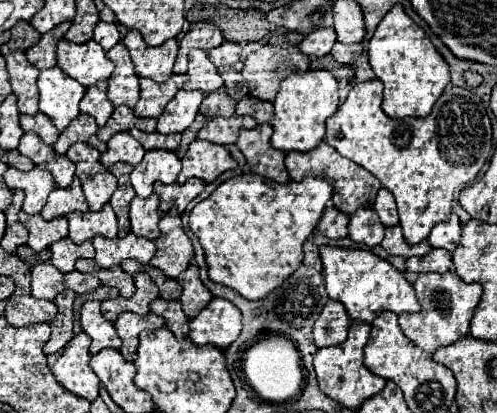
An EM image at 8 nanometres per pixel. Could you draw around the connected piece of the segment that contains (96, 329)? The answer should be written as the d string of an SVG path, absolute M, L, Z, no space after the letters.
M87 301L87 303L83 303L83 309L81 309L81 327L91 337L91 347L89 347L91 355L99 353L105 347L113 347L113 349L121 347L121 339L119 339L115 327L113 327L113 323L107 321L101 315L99 301Z

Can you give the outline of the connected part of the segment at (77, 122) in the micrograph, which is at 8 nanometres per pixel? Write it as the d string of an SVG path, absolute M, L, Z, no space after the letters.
M79 115L77 119L73 119L73 121L69 123L69 127L65 127L65 129L61 131L61 135L59 135L57 143L53 145L53 149L55 149L59 155L65 155L67 149L69 149L69 145L73 145L73 143L77 143L77 141L83 141L83 143L91 143L93 147L97 147L99 151L103 151L101 145L99 145L99 141L95 139L97 129L99 129L99 127L97 127L97 123L95 123L95 119L93 119L91 115Z

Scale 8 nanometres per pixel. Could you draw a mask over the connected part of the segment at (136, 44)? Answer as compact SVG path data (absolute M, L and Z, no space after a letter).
M129 29L123 45L129 49L131 61L139 77L147 77L153 81L167 81L173 73L173 63L177 57L177 39L169 39L163 45L151 47L143 41L137 29Z

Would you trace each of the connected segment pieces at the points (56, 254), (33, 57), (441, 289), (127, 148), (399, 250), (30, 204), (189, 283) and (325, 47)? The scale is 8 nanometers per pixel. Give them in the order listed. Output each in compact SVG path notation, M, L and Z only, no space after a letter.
M65 237L65 239L59 239L51 245L51 265L55 265L63 273L73 271L75 261L81 257L85 257L85 259L95 257L95 249L93 249L91 241L75 245L69 237Z
M65 21L51 29L49 33L41 35L39 43L35 43L31 49L25 51L29 63L33 63L37 69L49 69L57 63L57 43L63 39L67 29L71 27L71 21Z
M425 273L419 275L413 283L417 299L421 303L421 311L411 315L399 315L399 325L413 345L423 349L425 353L435 353L439 347L451 345L469 333L469 323L473 319L473 311L481 297L479 283L465 283L455 273Z
M119 131L107 141L107 151L101 155L101 165L109 169L113 163L123 161L135 167L143 159L143 155L145 155L143 145L135 141L127 131Z
M393 225L393 227L387 227L385 229L385 237L381 241L381 247L389 253L389 255L401 255L405 259L409 257L415 257L415 255L427 255L431 251L431 245L429 241L421 241L417 245L409 245L405 239L403 239L403 231L399 225Z
M9 167L5 171L5 183L9 189L23 189L25 191L25 201L23 201L23 211L29 215L41 213L49 193L55 189L55 181L49 171L45 169L31 169L31 171L19 171L15 167Z
M189 265L179 277L177 277L179 285L183 287L183 295L181 295L181 305L183 311L189 319L193 319L211 299L211 291L201 283L199 279L199 269L195 265Z
M317 29L299 43L299 49L309 57L325 57L331 51L333 43L335 43L335 29Z

